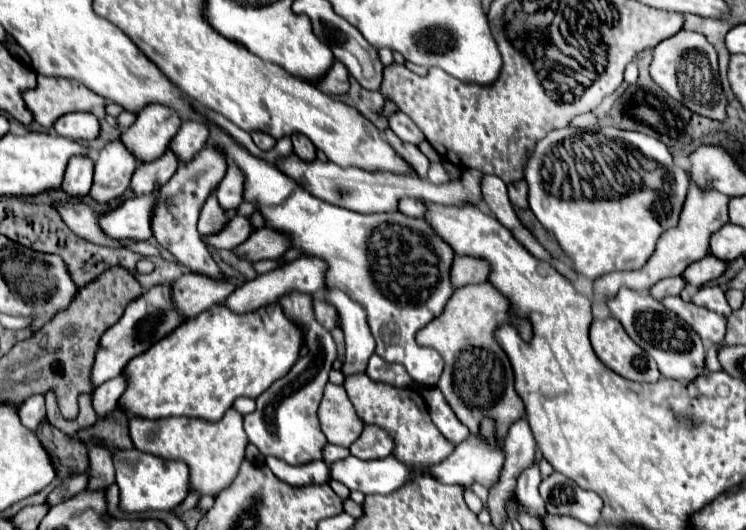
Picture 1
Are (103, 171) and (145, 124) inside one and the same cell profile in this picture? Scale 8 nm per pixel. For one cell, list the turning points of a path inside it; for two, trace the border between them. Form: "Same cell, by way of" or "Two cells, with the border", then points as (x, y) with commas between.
Two cells, with the border (119, 139), (125, 144), (125, 147), (129, 149), (131, 153), (133, 153), (134, 158), (136, 158), (139, 165)

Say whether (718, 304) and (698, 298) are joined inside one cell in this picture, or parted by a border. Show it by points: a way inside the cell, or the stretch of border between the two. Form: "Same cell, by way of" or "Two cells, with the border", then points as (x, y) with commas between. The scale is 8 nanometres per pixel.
Same cell, by way of (710, 298)

